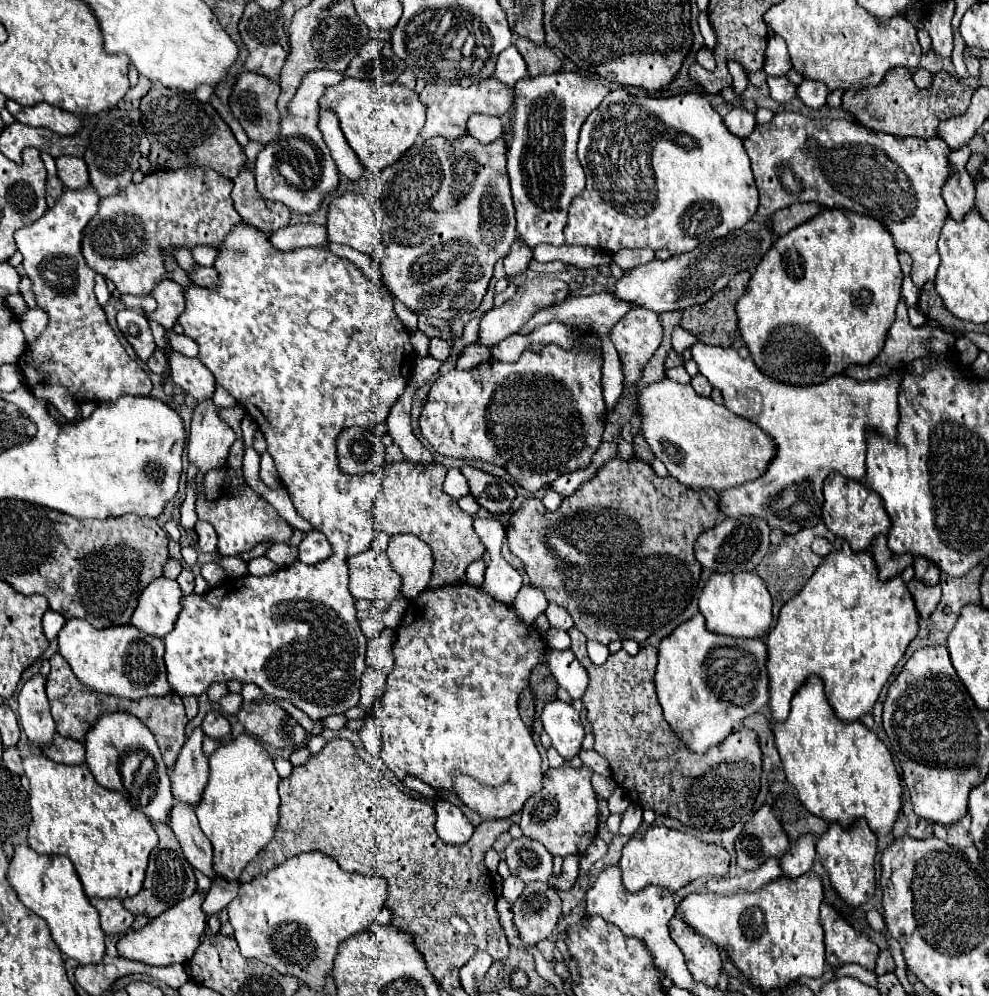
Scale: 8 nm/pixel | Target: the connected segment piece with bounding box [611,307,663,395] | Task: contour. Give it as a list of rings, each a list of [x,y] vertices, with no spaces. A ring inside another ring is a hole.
[[[635,307],[631,309],[627,315],[623,315],[617,325],[611,329],[611,341],[619,353],[621,359],[621,371],[623,371],[623,385],[629,387],[629,395],[635,395],[635,387],[639,383],[639,379],[643,377],[643,369],[647,365],[647,361],[651,359],[651,355],[657,351],[657,347],[661,345],[661,337],[663,337],[663,329],[659,325],[659,317],[653,311],[647,311],[645,307]]]

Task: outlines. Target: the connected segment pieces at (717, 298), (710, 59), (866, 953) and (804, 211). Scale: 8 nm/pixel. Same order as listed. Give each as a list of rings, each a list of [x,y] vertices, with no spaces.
[[[741,271],[739,275],[735,275],[731,279],[731,283],[723,291],[719,291],[717,295],[713,295],[707,303],[703,303],[699,307],[687,307],[687,311],[683,311],[683,317],[681,317],[681,327],[685,331],[693,333],[703,343],[711,343],[711,345],[719,345],[719,347],[731,347],[733,341],[735,341],[735,335],[737,335],[735,303],[743,295],[749,279],[751,279],[749,271]]]
[[[701,47],[701,49],[697,51],[695,59],[697,59],[697,63],[701,63],[701,65],[703,65],[707,71],[713,71],[716,67],[713,53],[711,53],[707,47]]]
[[[827,903],[821,905],[821,925],[825,931],[825,947],[829,947],[825,959],[831,967],[857,963],[865,969],[871,969],[871,971],[875,969],[875,959],[879,955],[879,947],[875,943],[871,943],[867,937],[859,935]]]
[[[795,203],[783,211],[777,211],[771,217],[771,229],[775,231],[775,235],[787,235],[791,229],[795,229],[797,225],[813,219],[817,213],[821,213],[821,205],[819,203]]]

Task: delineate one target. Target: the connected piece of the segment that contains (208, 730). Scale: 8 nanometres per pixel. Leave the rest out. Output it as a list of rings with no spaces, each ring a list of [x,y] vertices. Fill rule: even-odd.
[[[209,711],[203,719],[203,731],[205,735],[213,737],[213,739],[227,739],[229,737],[229,721],[225,719],[225,715],[221,711]]]

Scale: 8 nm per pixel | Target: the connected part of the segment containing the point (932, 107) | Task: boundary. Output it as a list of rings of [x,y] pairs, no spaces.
[[[905,67],[891,69],[879,87],[869,87],[865,91],[847,91],[843,95],[843,109],[851,113],[867,129],[891,133],[897,137],[937,137],[937,127],[941,121],[963,115],[969,109],[973,87],[965,85],[959,77],[945,71],[935,73],[933,85],[929,89],[915,87],[911,71]]]

